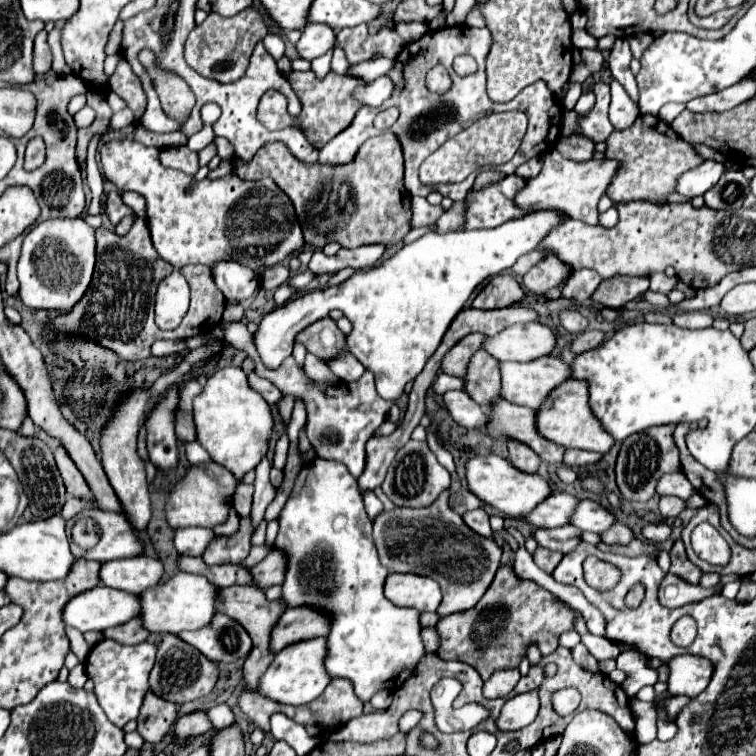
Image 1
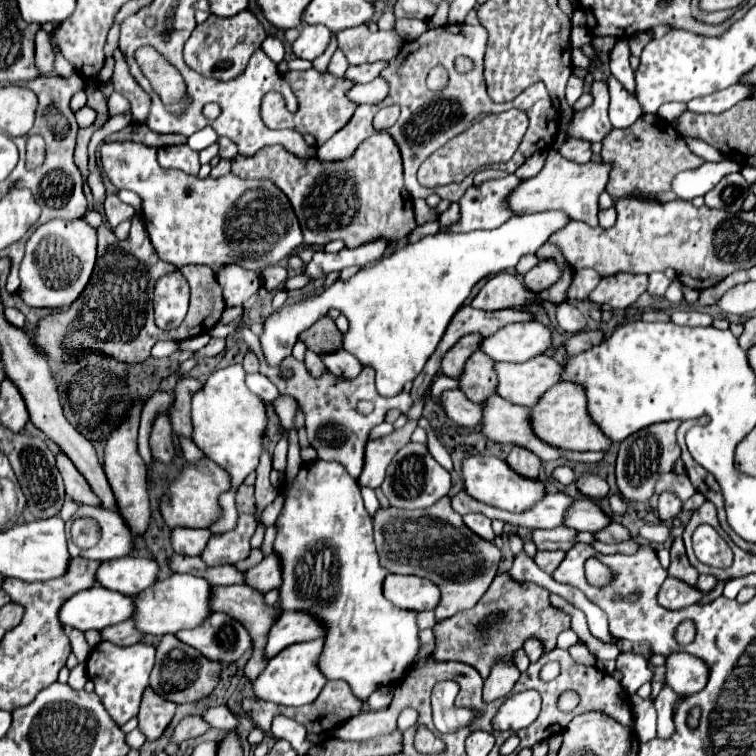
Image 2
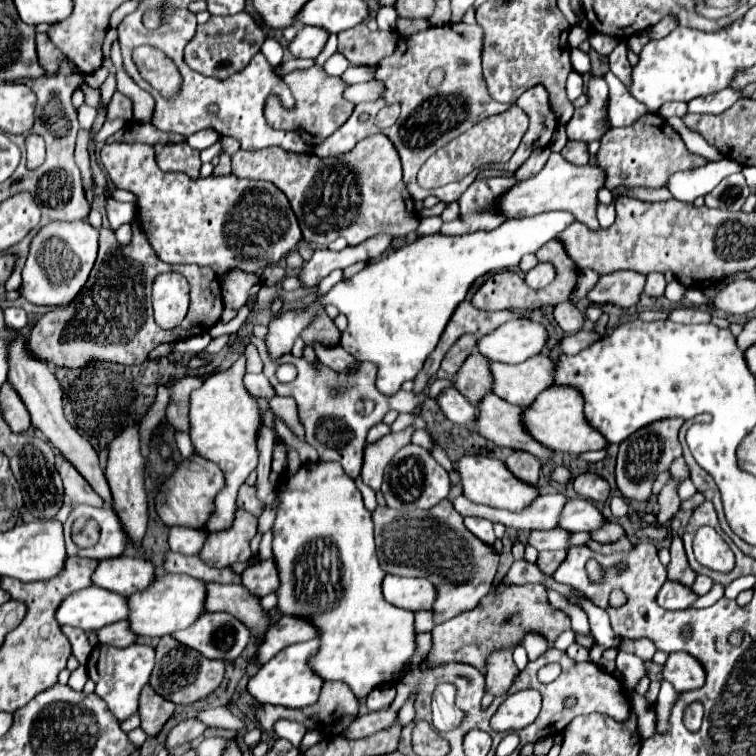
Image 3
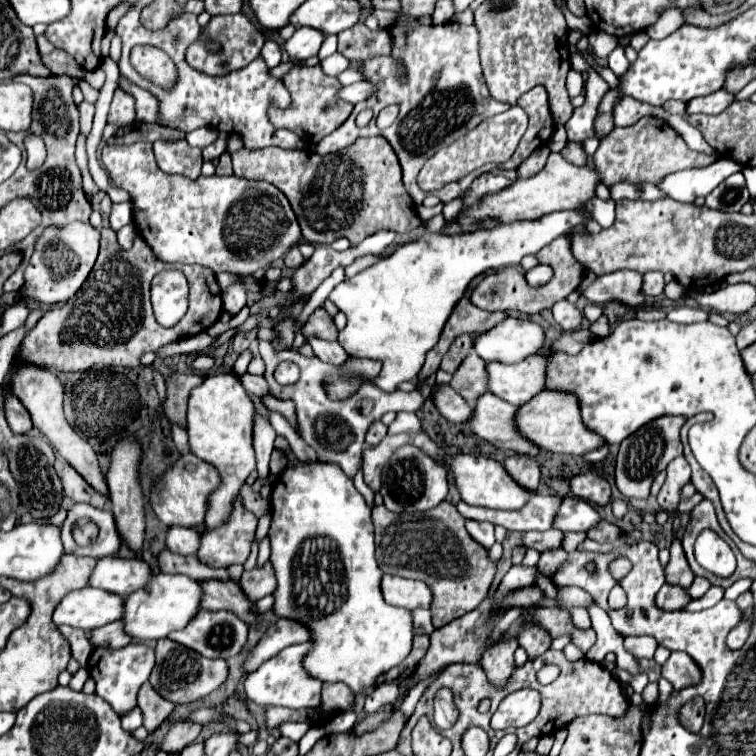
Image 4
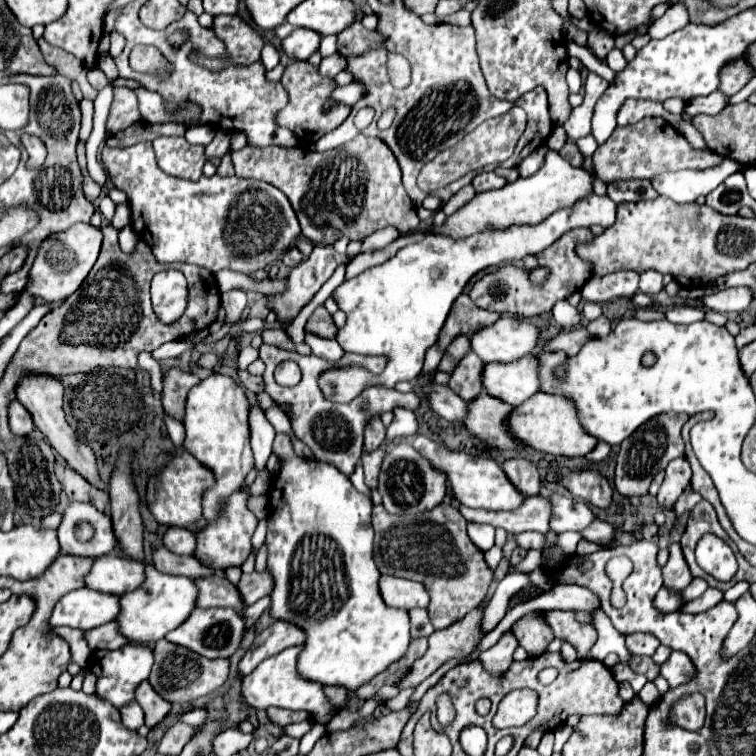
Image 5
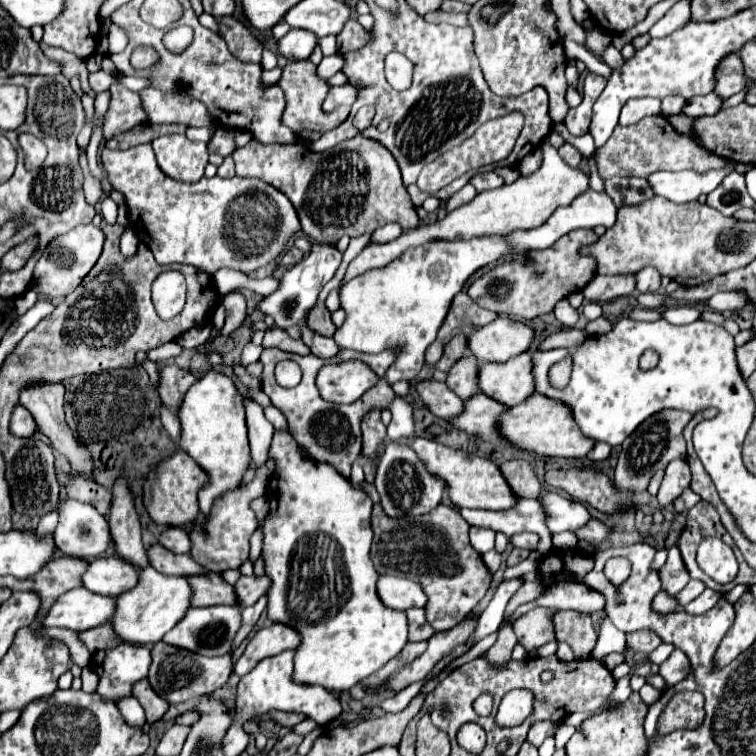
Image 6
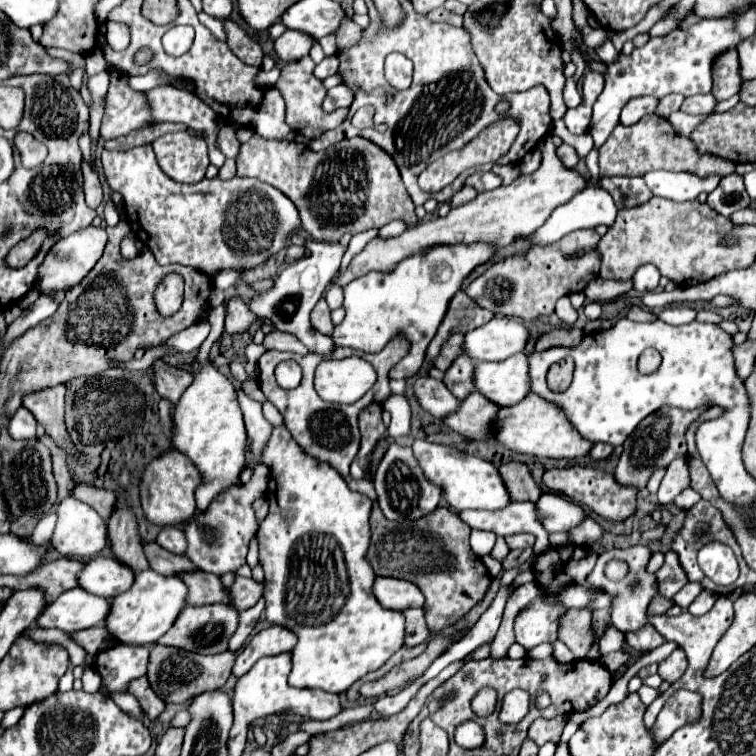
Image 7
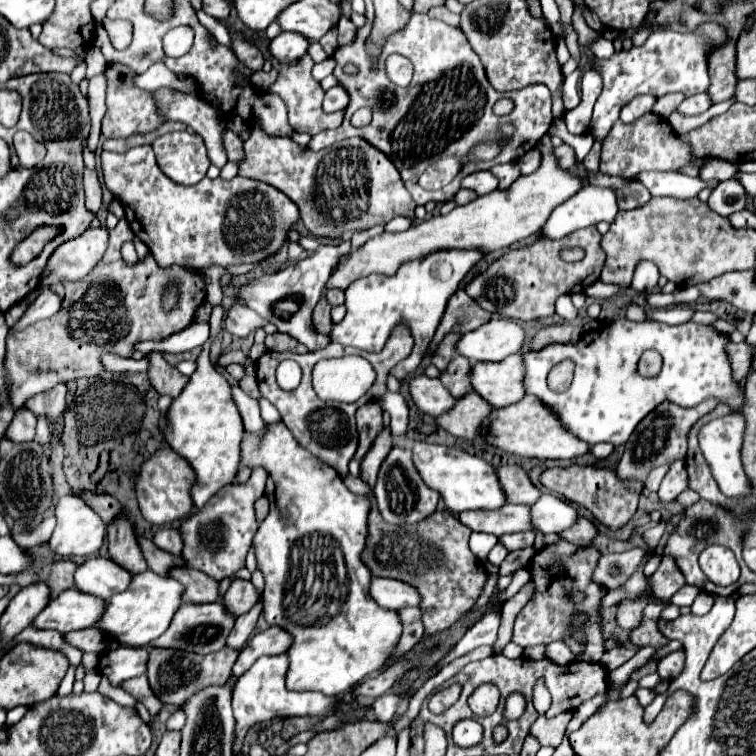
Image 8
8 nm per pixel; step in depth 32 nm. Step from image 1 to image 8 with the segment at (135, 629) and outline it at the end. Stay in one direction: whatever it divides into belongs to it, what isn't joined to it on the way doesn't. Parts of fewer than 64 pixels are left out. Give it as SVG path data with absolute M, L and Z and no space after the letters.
M94 626L76 630L76 632L68 632L64 634L64 640L82 652L96 652L96 654L100 654L108 646L108 638L102 632L98 632L98 628Z

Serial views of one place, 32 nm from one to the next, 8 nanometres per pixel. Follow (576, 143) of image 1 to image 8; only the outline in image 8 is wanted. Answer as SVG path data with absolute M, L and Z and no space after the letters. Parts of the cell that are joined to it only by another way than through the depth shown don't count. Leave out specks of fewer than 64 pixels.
M560 144L558 148L554 148L554 158L558 162L558 168L562 168L562 170L570 170L576 164L574 150L570 146L566 146L566 144Z

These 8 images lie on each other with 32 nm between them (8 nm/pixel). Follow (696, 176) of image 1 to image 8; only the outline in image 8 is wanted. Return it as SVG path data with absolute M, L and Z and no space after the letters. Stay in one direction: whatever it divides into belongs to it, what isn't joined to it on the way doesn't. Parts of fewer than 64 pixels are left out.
M640 172L632 180L642 182L652 196L674 196L674 198L694 198L702 188L714 188L716 182L704 182L700 178L690 178L678 172Z

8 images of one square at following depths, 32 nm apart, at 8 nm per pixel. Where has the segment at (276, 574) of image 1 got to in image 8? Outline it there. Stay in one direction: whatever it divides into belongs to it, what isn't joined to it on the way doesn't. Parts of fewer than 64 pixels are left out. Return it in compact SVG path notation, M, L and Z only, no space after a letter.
M232 580L228 592L224 594L224 608L230 616L238 618L242 614L246 614L258 600L258 594L254 592L254 586L252 582L246 582L246 580Z

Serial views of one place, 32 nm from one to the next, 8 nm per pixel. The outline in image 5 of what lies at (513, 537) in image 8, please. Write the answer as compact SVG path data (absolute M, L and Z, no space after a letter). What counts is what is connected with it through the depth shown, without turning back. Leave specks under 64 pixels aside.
M522 532L522 534L516 536L516 542L518 542L520 548L526 548L526 550L536 548L536 550L540 550L544 542L550 542L550 544L554 546L556 534L554 534L554 532L548 532L546 536L542 536L542 534L538 534L538 532Z

